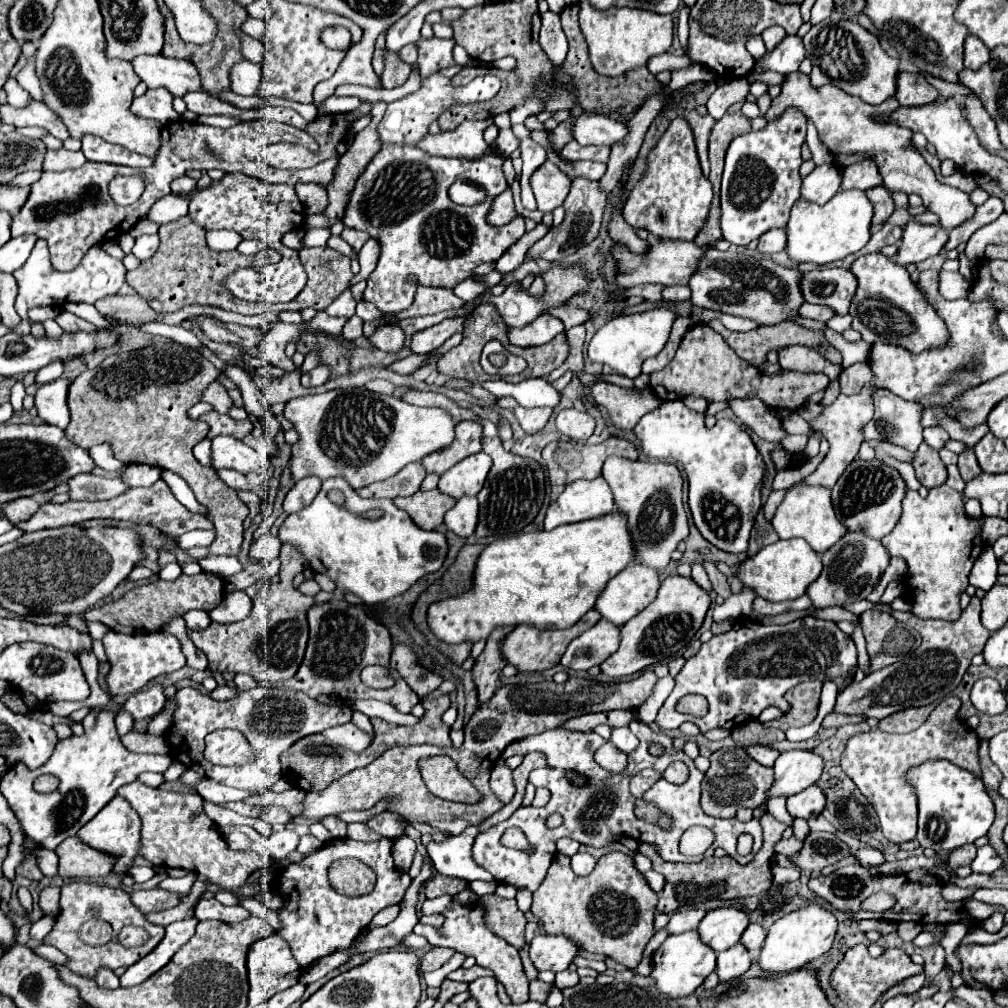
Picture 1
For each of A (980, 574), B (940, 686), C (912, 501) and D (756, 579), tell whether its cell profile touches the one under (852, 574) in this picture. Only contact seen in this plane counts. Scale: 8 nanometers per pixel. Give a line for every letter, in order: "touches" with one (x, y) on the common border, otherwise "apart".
A: apart
B: touches (853, 601)
C: touches (885, 547)
D: touches (818, 575)

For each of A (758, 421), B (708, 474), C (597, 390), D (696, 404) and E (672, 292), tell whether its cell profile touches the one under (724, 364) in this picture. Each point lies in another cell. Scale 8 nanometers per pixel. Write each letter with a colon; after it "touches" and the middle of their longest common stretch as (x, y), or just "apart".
A: touches (756, 398)
B: touches (671, 400)
C: touches (655, 394)
D: touches (697, 396)
E: apart

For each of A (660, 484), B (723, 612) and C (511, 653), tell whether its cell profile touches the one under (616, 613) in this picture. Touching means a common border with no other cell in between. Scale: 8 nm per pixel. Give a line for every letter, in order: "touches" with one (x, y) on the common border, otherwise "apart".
A: touches (648, 565)
B: apart
C: touches (599, 612)

